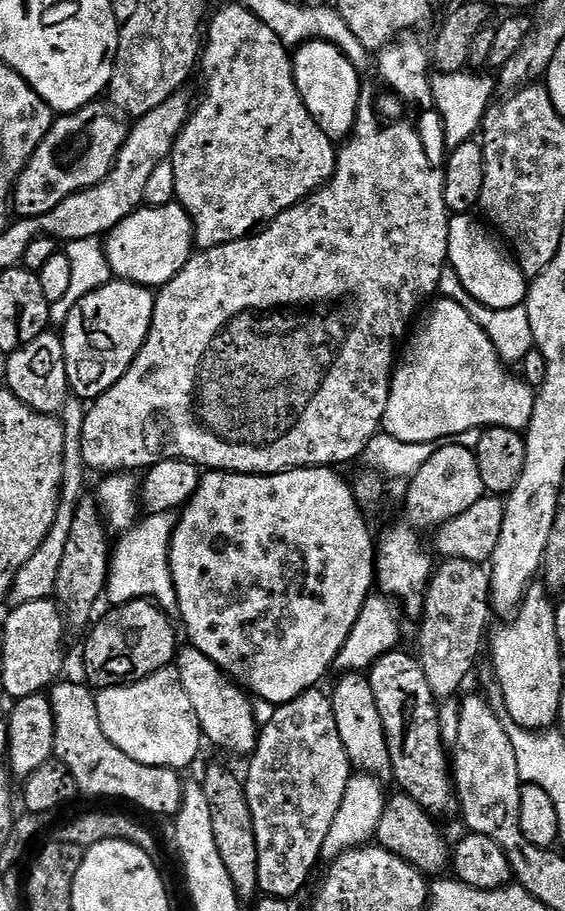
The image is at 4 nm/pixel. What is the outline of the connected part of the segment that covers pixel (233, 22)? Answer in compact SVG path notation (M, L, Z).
M232 2L229 8L224 8L221 12L213 14L212 21L208 24L208 37L204 36L202 40L202 55L199 57L198 68L200 72L204 71L204 97L201 98L197 108L195 105L191 109L184 129L178 134L175 144L172 146L170 165L172 164L172 188L176 191L175 203L179 204L184 213L192 220L195 247L207 250L253 235L261 226L275 220L280 213L285 212L288 208L293 208L301 200L308 199L317 188L323 188L336 168L337 149L334 147L333 141L329 140L323 130L317 127L312 120L312 116L306 110L298 94L296 83L292 77L289 49L281 44L280 40L272 35L272 31L258 22L239 2Z

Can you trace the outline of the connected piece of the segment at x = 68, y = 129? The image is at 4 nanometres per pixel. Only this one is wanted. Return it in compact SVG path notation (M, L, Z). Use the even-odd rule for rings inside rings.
M93 102L78 112L70 112L53 119L51 128L44 135L44 141L36 147L34 154L28 157L27 164L16 177L10 204L14 212L17 212L17 217L35 218L46 214L54 206L58 206L58 202L70 198L70 194L81 192L100 182L112 168L112 161L116 159L117 152L128 137L128 128L119 115L113 114L107 107L99 108L98 105L99 103Z

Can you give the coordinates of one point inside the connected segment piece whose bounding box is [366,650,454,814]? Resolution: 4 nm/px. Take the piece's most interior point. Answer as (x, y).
(421, 768)

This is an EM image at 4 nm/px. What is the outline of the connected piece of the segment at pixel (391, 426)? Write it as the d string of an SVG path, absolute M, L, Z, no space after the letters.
M433 299L427 305L428 313L419 317L421 320L420 325L419 320L415 325L416 333L414 328L407 337L408 345L405 348L403 345L399 353L392 384L388 387L388 401L382 419L383 431L399 442L434 443L460 438L463 432L475 433L485 428L509 428L514 432L527 429L536 401L533 389L508 376L509 369L497 356L491 341L467 307L463 308L456 300L440 299Z

